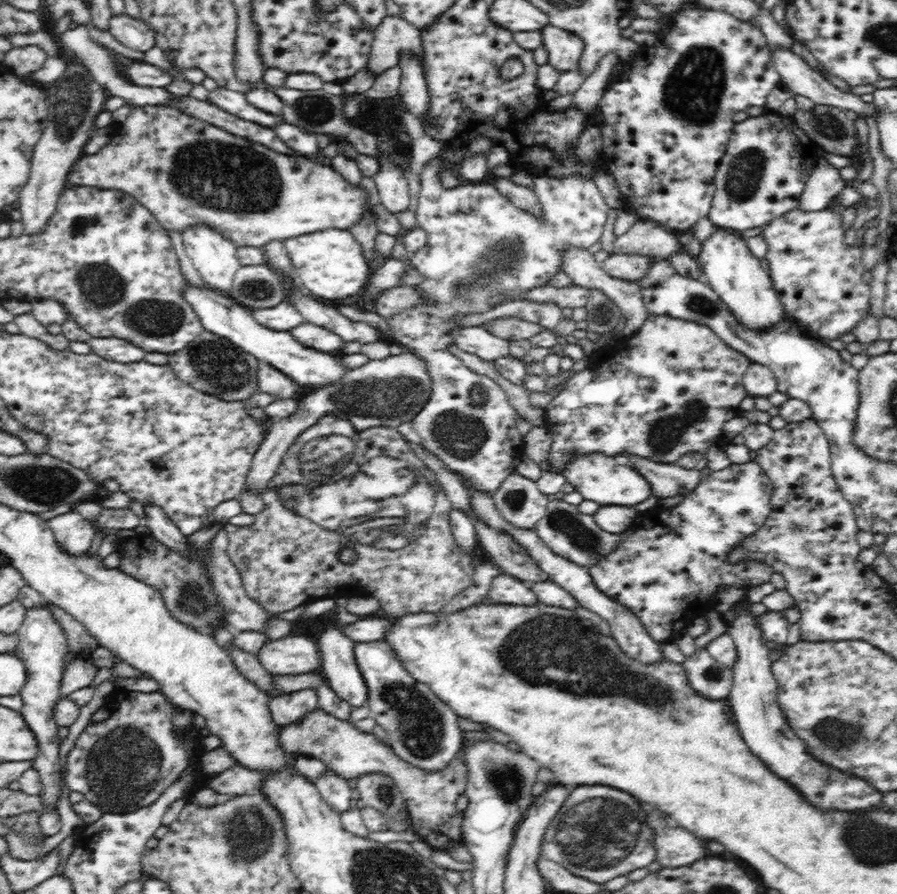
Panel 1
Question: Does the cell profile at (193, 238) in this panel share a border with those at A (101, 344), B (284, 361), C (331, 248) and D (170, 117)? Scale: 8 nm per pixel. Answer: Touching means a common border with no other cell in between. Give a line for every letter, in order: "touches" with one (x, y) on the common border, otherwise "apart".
A: apart
B: touches (219, 291)
C: apart
D: touches (214, 230)

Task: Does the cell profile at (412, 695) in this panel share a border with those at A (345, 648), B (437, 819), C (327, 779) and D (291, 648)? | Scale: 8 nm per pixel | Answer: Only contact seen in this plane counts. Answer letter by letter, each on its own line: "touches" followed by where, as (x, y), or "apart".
A: touches (360, 672)
B: touches (421, 767)
C: apart
D: apart

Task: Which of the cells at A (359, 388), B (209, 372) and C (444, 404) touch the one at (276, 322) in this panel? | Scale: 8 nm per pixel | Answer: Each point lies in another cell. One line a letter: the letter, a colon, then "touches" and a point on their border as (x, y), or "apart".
A: apart
B: apart
C: apart

